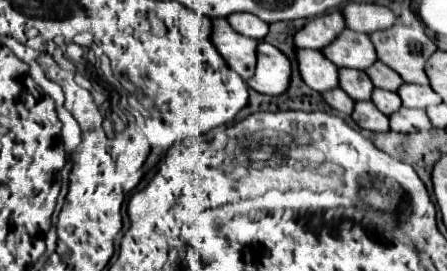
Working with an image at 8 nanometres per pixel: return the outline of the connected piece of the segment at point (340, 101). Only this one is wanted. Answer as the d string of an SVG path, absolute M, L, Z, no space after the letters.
M333 88L329 92L323 94L325 102L333 108L333 110L339 110L343 114L351 114L353 112L353 106L355 106L355 100L341 88Z

